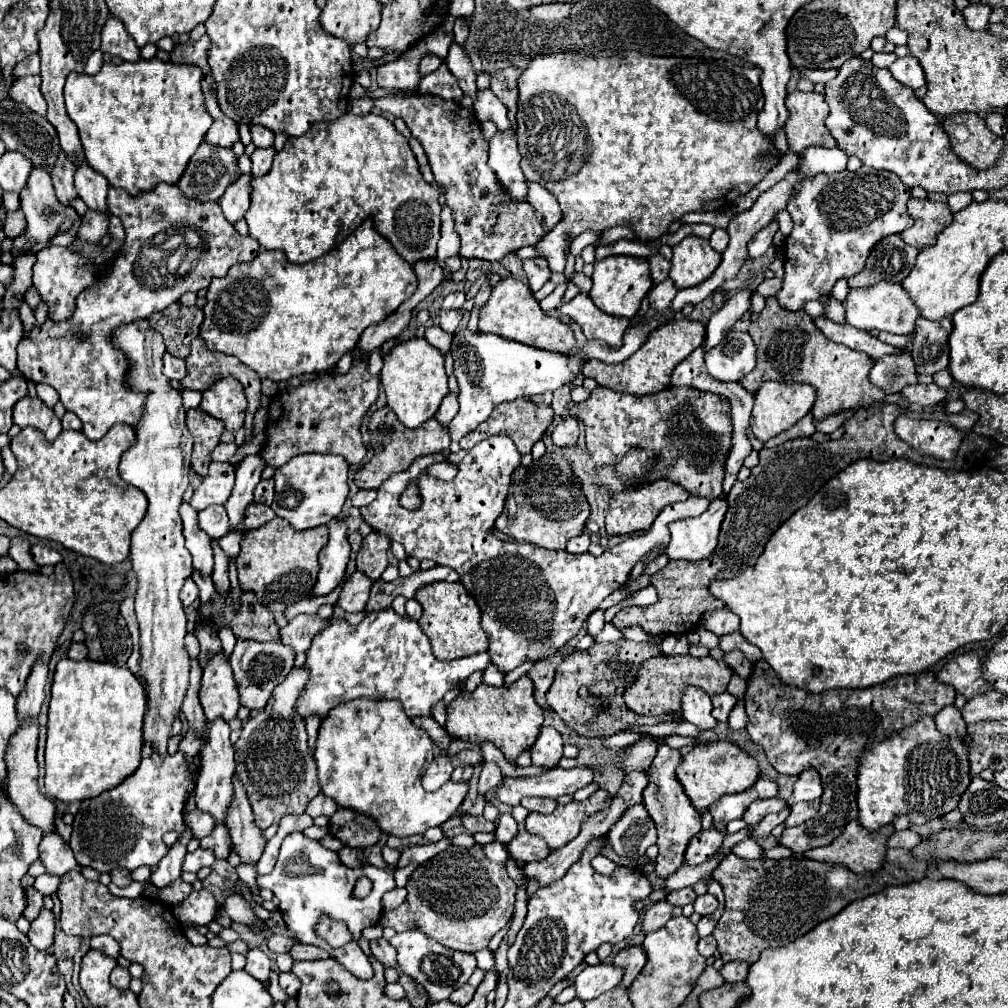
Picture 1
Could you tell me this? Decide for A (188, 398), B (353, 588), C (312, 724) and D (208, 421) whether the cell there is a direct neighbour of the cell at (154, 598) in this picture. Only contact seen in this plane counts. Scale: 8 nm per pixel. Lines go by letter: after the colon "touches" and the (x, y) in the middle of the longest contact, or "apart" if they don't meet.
A: touches (181, 401)
B: apart
C: apart
D: touches (192, 436)

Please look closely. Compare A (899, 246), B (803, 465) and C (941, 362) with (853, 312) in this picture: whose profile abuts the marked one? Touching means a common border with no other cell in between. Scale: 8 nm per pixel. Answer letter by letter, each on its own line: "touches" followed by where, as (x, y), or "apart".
A: touches (875, 283)
B: apart
C: touches (915, 324)

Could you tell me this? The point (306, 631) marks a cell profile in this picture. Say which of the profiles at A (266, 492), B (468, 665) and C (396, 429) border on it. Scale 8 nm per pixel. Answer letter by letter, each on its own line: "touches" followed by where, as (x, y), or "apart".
A: apart
B: touches (316, 634)
C: apart

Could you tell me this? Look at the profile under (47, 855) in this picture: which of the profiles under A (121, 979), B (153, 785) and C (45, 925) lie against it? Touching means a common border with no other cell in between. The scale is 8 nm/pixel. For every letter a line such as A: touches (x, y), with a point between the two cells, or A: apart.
A: apart
B: touches (73, 853)
C: apart

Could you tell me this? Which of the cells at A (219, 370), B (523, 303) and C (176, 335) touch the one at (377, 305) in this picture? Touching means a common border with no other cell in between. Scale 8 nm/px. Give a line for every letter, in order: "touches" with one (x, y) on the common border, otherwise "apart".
A: touches (230, 355)
B: apart
C: touches (202, 321)

